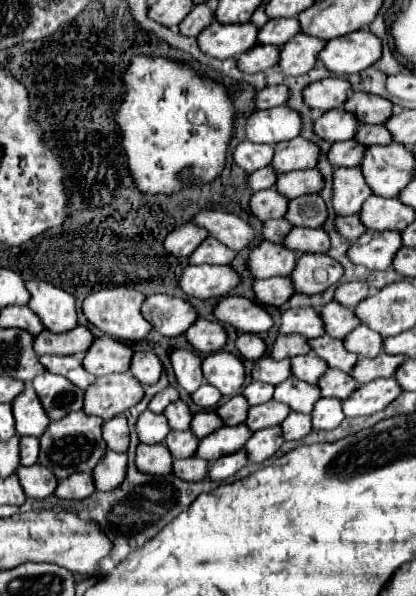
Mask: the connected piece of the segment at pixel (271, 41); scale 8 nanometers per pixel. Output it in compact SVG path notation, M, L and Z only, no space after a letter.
M270 19L258 33L258 43L268 43L268 45L284 45L290 41L290 37L296 37L300 31L298 19Z

